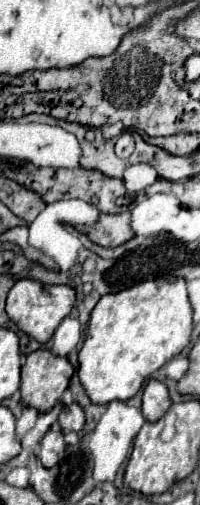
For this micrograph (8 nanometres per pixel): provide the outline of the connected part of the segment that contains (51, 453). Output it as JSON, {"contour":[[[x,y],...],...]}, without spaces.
{"contour":[[[48,431],[40,441],[40,461],[44,467],[52,467],[65,457],[66,443],[62,431]]]}

